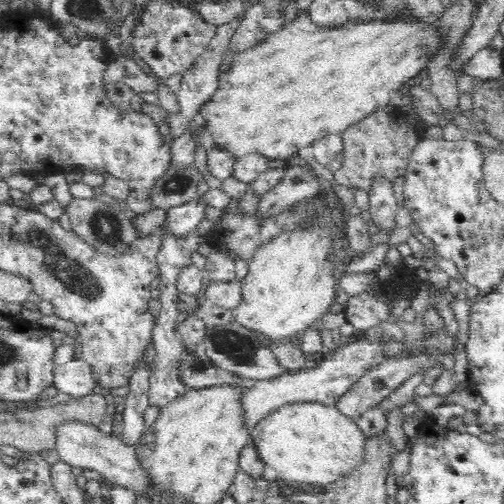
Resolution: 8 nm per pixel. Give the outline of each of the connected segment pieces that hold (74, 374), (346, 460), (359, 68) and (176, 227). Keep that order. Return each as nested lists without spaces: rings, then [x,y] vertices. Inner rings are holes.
[[[68,361],[55,365],[54,384],[58,392],[70,394],[72,399],[92,393],[96,386],[91,366],[82,361]]]
[[[294,401],[285,404],[258,420],[258,424],[250,432],[250,439],[256,447],[259,459],[266,466],[274,468],[278,478],[291,484],[322,484],[323,487],[349,475],[361,463],[366,438],[359,426],[340,413],[336,406],[318,401]]]
[[[304,14],[304,16],[296,18],[296,20],[288,20],[282,30],[270,35],[266,40],[236,53],[230,68],[220,76],[216,92],[210,97],[209,101],[206,101],[199,108],[198,114],[203,119],[205,134],[211,136],[211,142],[223,151],[229,152],[235,160],[256,153],[267,158],[272,164],[281,164],[287,160],[292,161],[297,157],[298,150],[313,145],[316,140],[325,136],[340,134],[359,120],[376,111],[380,112],[381,108],[386,108],[392,92],[400,91],[406,81],[426,74],[430,66],[428,60],[434,56],[440,43],[441,36],[439,36],[438,29],[433,27],[422,28],[418,24],[412,24],[412,22],[392,22],[392,24],[386,22],[384,24],[384,22],[361,22],[361,20],[356,20],[354,23],[346,24],[345,27],[324,28],[316,26],[310,20],[309,15]]]
[[[194,198],[186,204],[167,209],[165,230],[180,240],[184,236],[195,235],[200,222],[206,216],[206,202]]]

